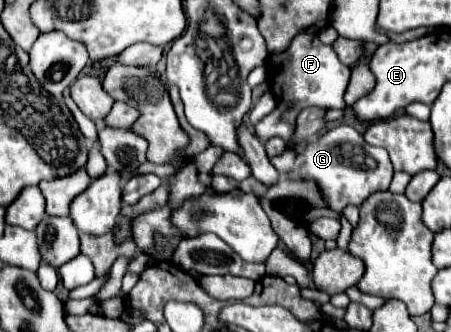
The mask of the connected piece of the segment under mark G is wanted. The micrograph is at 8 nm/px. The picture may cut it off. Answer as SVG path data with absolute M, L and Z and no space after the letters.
M336 126L322 136L308 140L298 156L290 180L314 180L322 194L322 200L332 212L342 212L346 206L360 206L368 196L376 192L384 192L392 180L392 162L384 148L370 146L362 134L358 134L352 126Z

